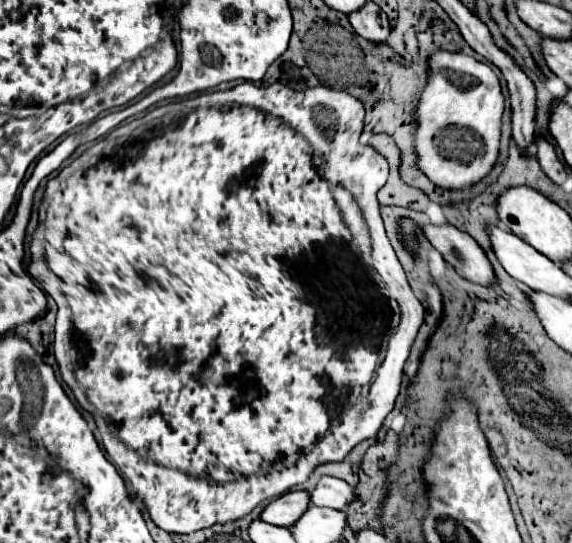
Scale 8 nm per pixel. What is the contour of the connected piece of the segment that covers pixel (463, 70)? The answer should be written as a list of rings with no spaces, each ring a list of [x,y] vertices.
[[[438,50],[430,56],[430,78],[422,92],[420,106],[416,108],[416,152],[418,166],[422,172],[440,188],[464,190],[484,180],[492,168],[500,162],[500,138],[502,138],[502,116],[504,116],[504,94],[496,72],[472,56],[450,54]]]

